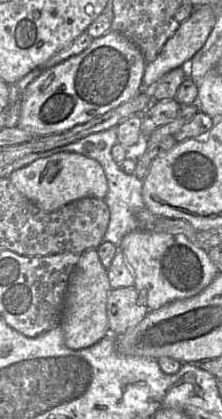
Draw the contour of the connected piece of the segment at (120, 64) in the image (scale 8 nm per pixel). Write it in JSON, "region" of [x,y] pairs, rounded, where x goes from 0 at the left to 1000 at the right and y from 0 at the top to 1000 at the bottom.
{"region":[[[495,72],[419,93],[360,129],[198,165],[90,227],[99,258],[72,303],[153,327],[261,320],[378,296],[604,236],[640,220],[662,148],[644,126],[550,81]]]}

